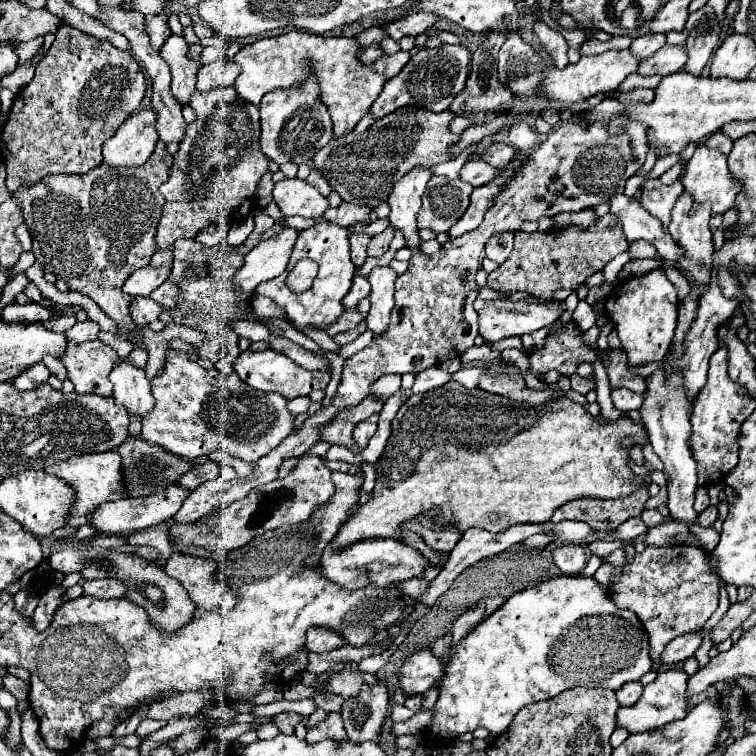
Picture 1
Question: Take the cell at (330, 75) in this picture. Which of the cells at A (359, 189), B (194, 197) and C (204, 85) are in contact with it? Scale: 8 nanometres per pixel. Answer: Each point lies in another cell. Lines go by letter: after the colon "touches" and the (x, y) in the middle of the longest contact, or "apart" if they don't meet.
A: touches (342, 135)
B: touches (243, 98)
C: touches (239, 72)

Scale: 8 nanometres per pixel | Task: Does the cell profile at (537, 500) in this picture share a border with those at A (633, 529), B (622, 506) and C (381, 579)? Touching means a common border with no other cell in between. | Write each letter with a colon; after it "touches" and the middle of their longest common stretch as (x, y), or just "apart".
A: apart
B: touches (595, 497)
C: touches (362, 539)

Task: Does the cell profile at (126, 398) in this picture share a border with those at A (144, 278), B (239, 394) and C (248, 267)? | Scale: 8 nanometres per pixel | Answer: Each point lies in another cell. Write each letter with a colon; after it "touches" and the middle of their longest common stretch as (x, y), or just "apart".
A: apart
B: touches (152, 403)
C: apart

